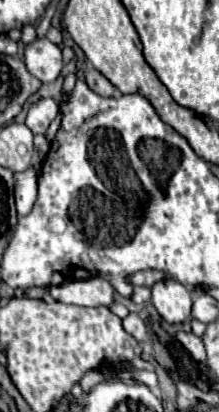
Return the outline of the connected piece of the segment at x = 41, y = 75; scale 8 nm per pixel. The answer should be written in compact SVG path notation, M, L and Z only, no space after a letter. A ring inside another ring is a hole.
M47 37L35 39L33 43L25 45L23 61L29 73L35 75L43 83L55 81L63 69L61 49L55 43L51 43Z

